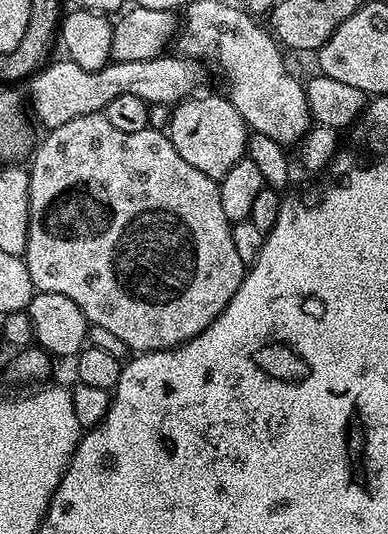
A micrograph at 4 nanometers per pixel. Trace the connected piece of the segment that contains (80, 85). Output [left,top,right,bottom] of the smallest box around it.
[31,55,202,130]

